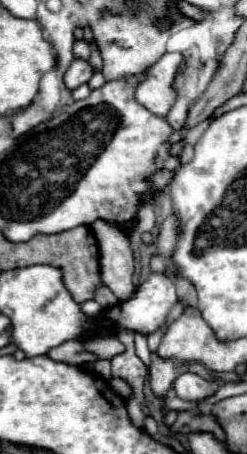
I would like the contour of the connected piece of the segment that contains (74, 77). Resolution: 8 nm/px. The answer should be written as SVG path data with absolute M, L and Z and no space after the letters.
M74 60L64 74L64 84L66 84L68 90L74 90L80 84L86 84L92 78L92 74L94 72L92 72L92 68L86 60Z

